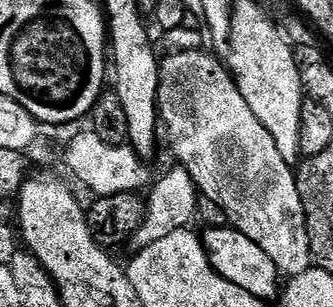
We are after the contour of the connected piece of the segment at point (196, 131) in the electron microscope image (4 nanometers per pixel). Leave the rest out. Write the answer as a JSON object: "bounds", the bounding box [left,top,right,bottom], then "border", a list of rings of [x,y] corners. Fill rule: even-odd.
{"bounds":[158,48,312,278],"border":[[[193,48],[187,52],[177,50],[161,61],[158,77],[158,114],[161,127],[170,135],[170,148],[174,151],[177,163],[192,178],[201,195],[212,198],[220,210],[224,210],[229,227],[240,230],[240,234],[248,234],[272,262],[276,262],[279,273],[283,277],[293,278],[305,276],[312,267],[308,230],[304,218],[304,206],[300,202],[300,190],[295,169],[276,150],[276,142],[272,142],[272,134],[260,126],[260,118],[252,114],[248,102],[244,102],[244,94],[236,86],[229,67],[222,64],[206,50]]]}

